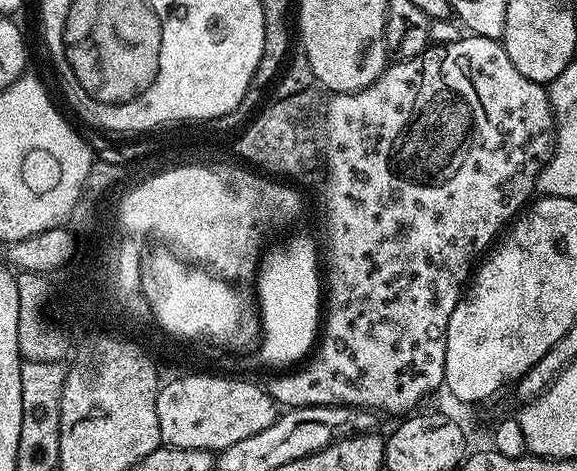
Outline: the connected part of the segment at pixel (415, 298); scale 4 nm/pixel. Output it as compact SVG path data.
M467 34L454 39L450 43L434 43L427 45L420 54L411 59L402 59L398 63L391 62L375 83L369 83L363 91L344 91L329 96L324 107L324 163L326 159L326 241L324 239L324 318L321 320L321 332L317 344L308 358L297 369L289 373L278 373L275 379L268 383L268 390L275 404L283 408L311 407L312 405L328 405L329 407L365 407L367 411L386 415L406 417L415 410L414 407L425 395L433 393L446 382L444 377L444 357L446 356L446 338L448 337L448 317L452 317L452 309L456 309L464 288L479 262L480 256L503 234L504 228L531 202L538 185L540 169L550 159L554 152L554 111L550 107L550 93L543 84L528 81L512 61L508 61L508 53L497 39L489 39L483 35Z

